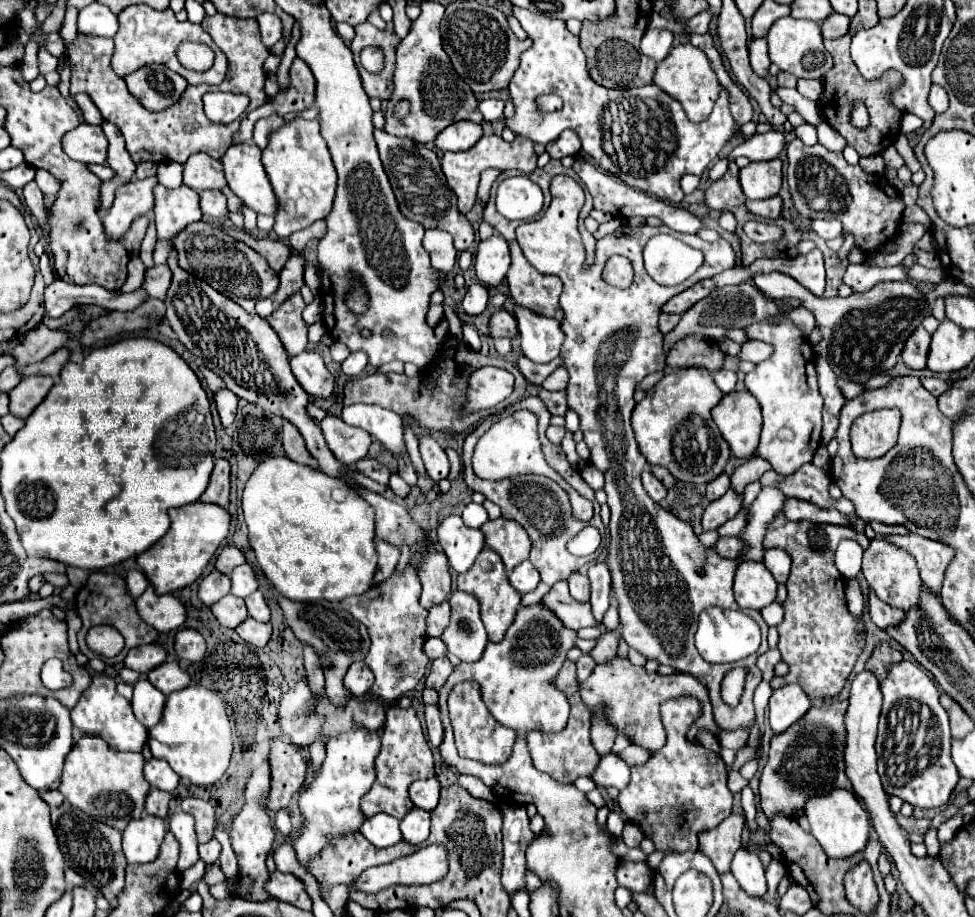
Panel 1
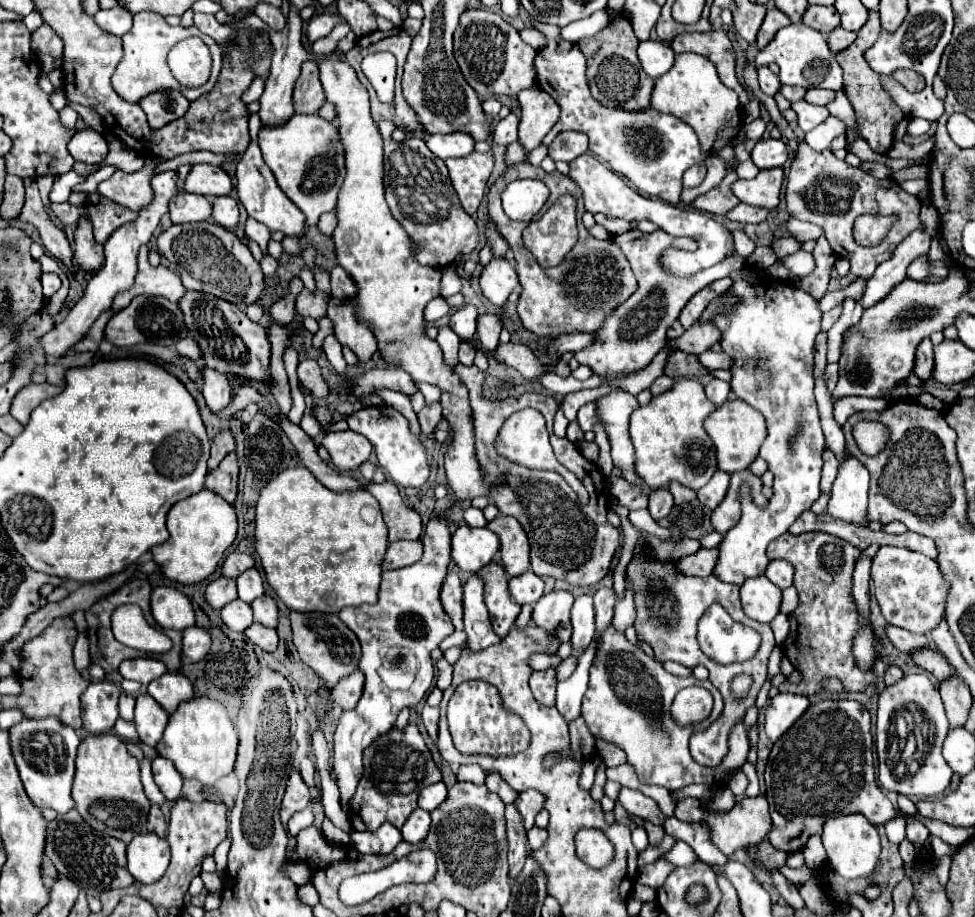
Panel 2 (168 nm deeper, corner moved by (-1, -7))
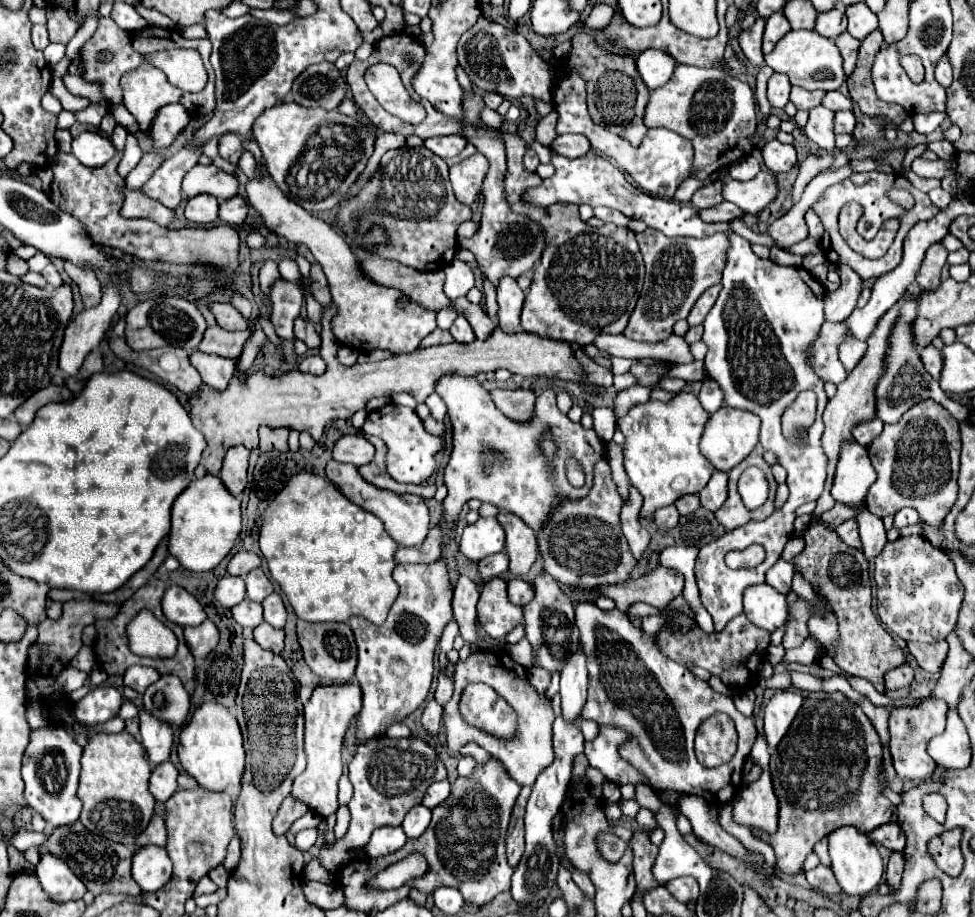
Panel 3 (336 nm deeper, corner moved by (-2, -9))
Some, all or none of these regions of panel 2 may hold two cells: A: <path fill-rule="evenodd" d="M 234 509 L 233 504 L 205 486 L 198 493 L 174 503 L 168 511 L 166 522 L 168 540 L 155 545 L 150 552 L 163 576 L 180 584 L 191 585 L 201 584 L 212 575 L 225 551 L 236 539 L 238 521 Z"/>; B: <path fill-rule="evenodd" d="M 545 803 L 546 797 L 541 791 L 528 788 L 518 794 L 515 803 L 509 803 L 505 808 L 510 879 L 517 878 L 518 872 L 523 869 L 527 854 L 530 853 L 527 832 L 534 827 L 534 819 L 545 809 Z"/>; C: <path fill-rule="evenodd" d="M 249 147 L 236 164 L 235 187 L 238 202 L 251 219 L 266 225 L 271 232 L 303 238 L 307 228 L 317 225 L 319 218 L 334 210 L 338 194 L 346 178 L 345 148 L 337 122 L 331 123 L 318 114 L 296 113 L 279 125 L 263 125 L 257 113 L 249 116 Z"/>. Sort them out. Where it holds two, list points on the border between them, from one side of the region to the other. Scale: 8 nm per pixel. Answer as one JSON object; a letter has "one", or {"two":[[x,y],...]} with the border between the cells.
{"A":"one","B":{"two":[[515,803],[517,810],[521,814],[523,826],[527,831]]},"C":{"two":[[262,123],[259,126],[256,138],[260,154],[279,188],[306,217],[307,227]]}}

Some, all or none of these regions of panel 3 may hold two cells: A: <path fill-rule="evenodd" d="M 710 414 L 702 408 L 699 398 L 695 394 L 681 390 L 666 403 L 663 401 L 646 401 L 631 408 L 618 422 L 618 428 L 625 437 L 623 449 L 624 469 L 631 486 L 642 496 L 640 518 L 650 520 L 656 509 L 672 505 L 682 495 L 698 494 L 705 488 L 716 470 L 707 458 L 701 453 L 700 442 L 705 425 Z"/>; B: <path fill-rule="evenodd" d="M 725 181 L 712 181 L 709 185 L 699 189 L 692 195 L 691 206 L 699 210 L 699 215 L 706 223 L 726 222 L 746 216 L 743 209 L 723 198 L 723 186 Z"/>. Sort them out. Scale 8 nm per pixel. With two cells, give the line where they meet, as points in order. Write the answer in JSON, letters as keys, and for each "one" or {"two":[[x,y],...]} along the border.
{"A":"one","B":{"two":[[723,199],[714,206],[699,210]]}}

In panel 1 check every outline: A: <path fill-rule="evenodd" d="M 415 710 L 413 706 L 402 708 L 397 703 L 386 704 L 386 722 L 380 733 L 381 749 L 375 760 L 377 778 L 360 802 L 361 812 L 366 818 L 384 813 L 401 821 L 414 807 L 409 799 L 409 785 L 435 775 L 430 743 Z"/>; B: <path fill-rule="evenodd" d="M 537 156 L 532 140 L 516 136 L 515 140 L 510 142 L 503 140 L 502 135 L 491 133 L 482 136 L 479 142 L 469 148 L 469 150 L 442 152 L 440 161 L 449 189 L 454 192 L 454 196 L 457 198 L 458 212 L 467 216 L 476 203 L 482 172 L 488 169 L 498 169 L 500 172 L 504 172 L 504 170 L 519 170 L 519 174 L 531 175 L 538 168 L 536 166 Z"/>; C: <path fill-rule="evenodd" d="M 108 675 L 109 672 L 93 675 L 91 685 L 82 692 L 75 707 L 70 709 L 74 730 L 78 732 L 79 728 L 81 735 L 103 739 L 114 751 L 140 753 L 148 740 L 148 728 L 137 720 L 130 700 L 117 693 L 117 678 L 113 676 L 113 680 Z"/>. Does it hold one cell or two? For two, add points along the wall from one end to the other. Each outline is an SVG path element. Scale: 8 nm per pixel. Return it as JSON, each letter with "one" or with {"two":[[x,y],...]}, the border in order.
{"A":"one","B":"one","C":"one"}

